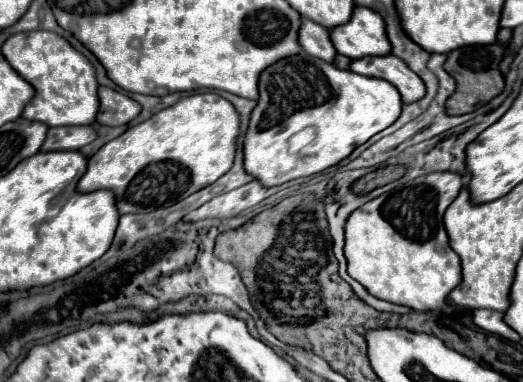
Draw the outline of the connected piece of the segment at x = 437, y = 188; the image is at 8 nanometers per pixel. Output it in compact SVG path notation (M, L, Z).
M432 172L408 182L402 190L382 194L362 208L354 210L346 222L346 246L344 256L348 260L348 274L358 280L372 296L394 302L400 306L408 306L416 312L442 312L452 314L454 308L448 300L450 292L460 284L462 274L452 262L452 252L448 244L448 236L442 224L442 216L446 208L456 200L464 186L464 178L454 172Z

